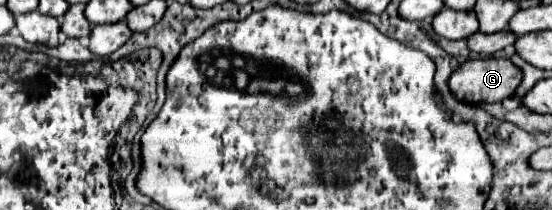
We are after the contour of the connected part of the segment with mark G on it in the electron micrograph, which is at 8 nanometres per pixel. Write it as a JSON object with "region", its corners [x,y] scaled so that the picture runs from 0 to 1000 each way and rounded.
{"region":[[[873,276],[873,286],[848,286],[841,295],[819,362],[815,362],[815,429],[830,476],[844,476],[851,495],[880,495],[880,486],[909,486],[913,467],[928,457],[931,429],[946,390],[946,333],[928,305],[924,276]]]}

